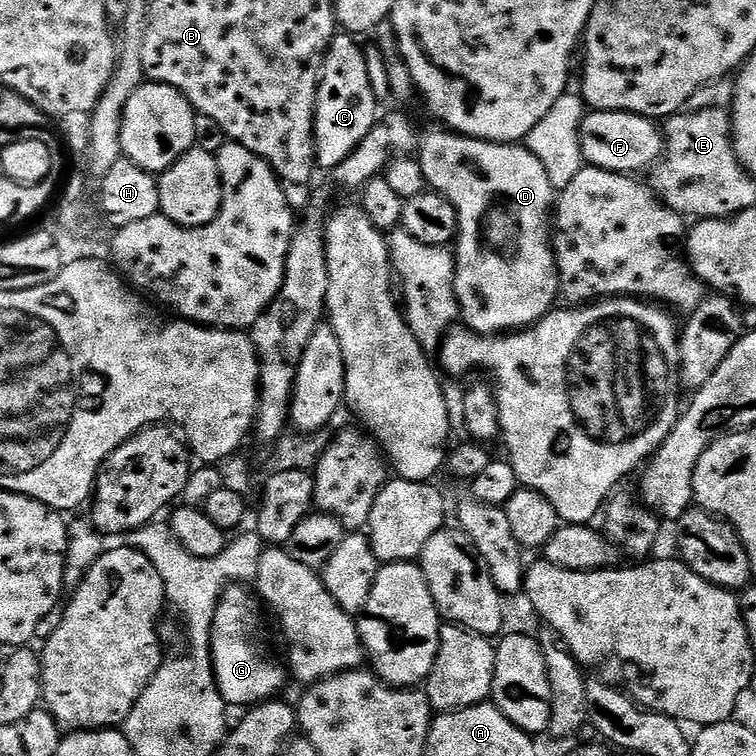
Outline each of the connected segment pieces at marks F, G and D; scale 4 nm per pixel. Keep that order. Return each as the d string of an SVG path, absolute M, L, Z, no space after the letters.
M589 111L580 127L580 141L582 142L585 165L601 168L607 172L638 174L636 172L642 171L643 168L645 170L651 169L664 154L664 133L658 127L657 121L629 112Z
M229 586L225 588L224 593L220 595L220 605L216 607L216 614L214 616L214 626L212 627L212 668L216 671L216 685L218 690L222 694L225 705L233 706L232 704L244 704L243 706L255 706L257 704L262 704L271 701L284 688L284 672L286 676L286 668L283 663L275 664L272 661L272 656L268 653L268 648L264 645L264 620L260 617L260 608L262 609L262 604L259 599L251 591L248 593L249 589L244 586Z
M443 126L428 128L418 136L418 159L422 166L425 185L431 191L442 194L454 206L458 214L460 231L454 241L454 255L456 258L456 301L460 303L460 314L463 323L472 331L481 334L507 334L517 330L532 327L540 319L553 311L560 296L560 271L556 268L556 254L550 247L550 217L554 212L554 189L550 178L546 174L546 166L534 158L534 154L523 143L495 144L492 140L476 140L472 136L461 136Z

